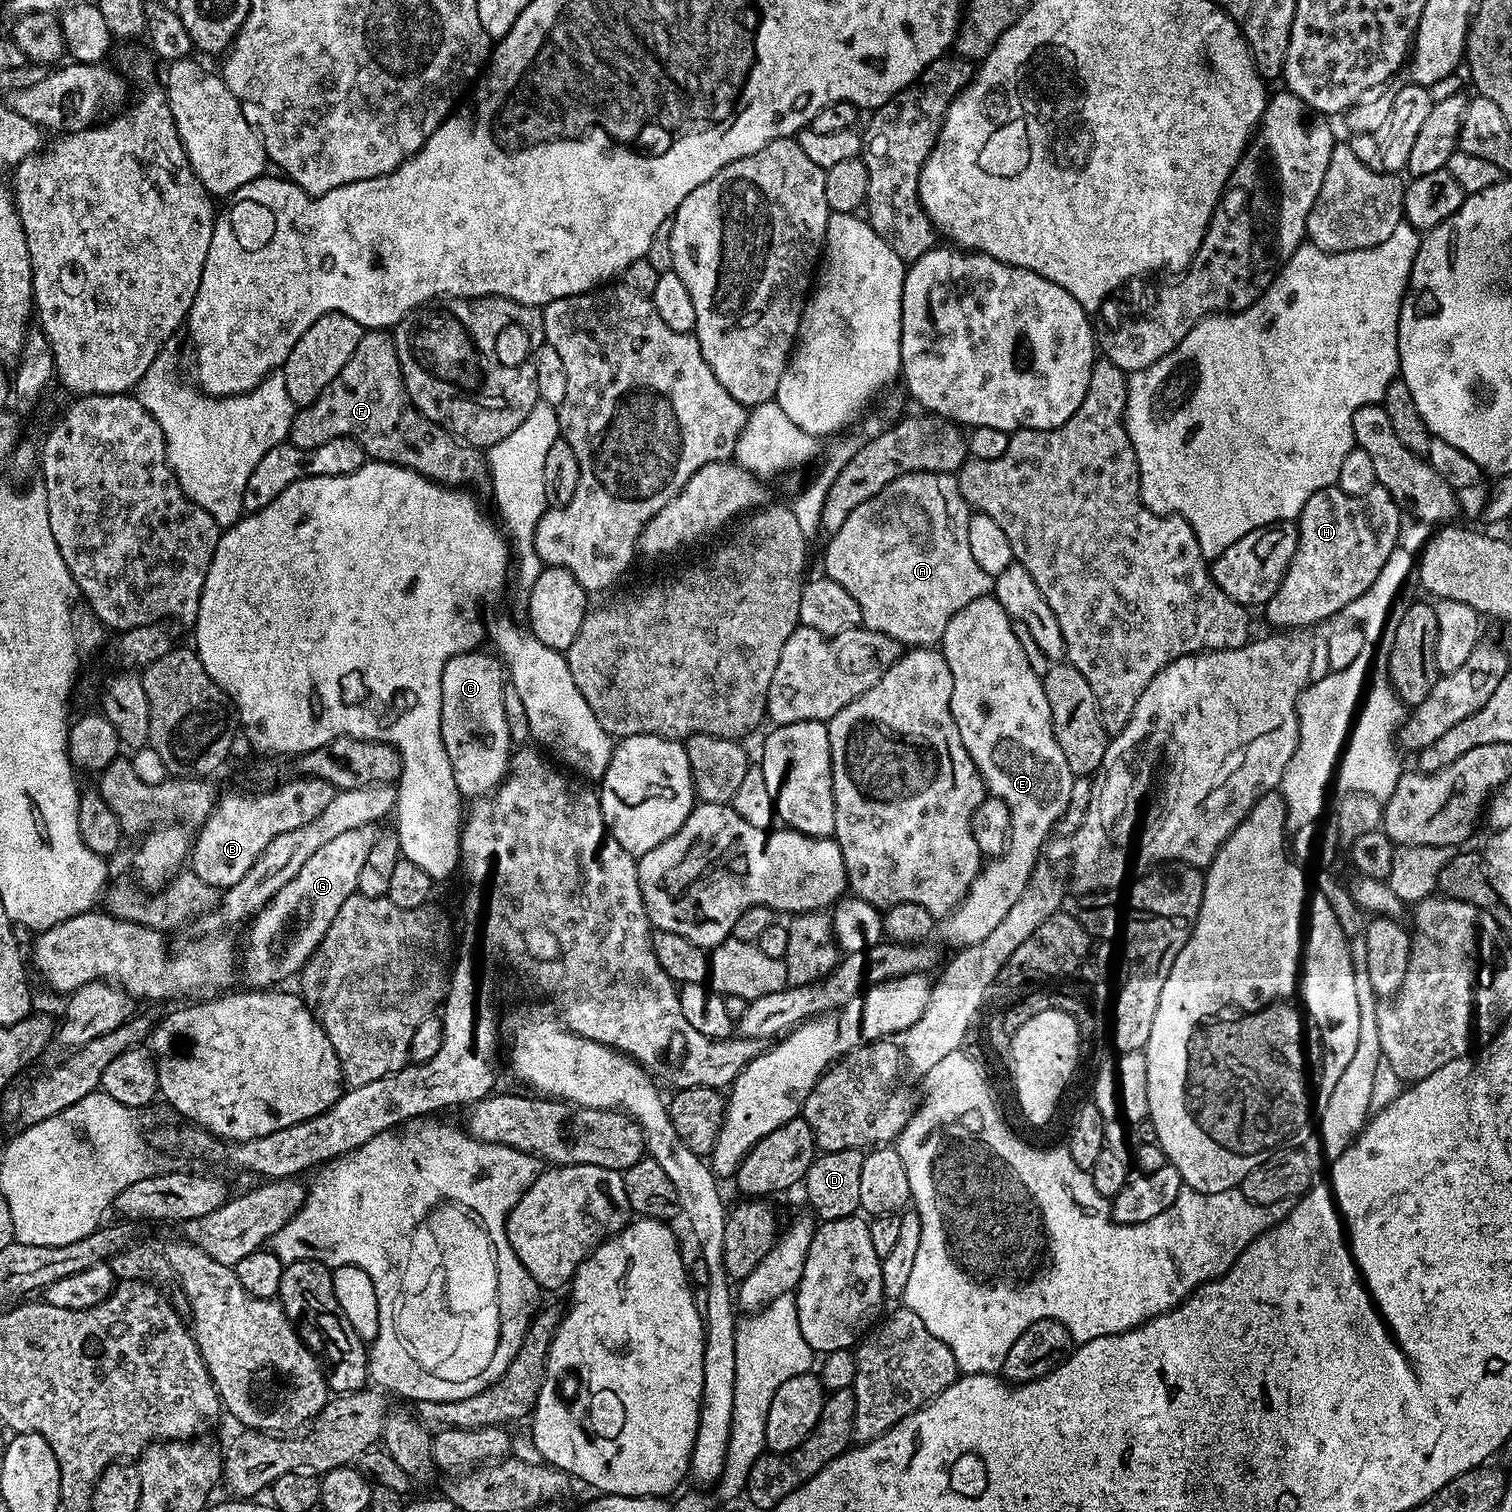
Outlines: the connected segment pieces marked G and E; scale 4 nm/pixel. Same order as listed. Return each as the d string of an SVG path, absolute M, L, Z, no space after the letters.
M374 824L357 826L355 830L350 830L347 834L341 834L339 838L333 840L327 846L321 846L319 850L307 860L306 866L274 894L272 901L261 911L252 917L247 925L248 937L242 944L242 956L244 952L244 980L245 985L256 990L268 990L273 986L280 986L283 980L295 977L304 969L304 964L312 955L317 946L326 938L326 930L330 930L330 922L334 922L334 914L338 914L342 902L350 898L357 892L358 873L362 871L362 866L366 862L366 854L370 854L374 842L378 842L381 829Z
M989 594L974 598L974 602L962 606L962 610L958 610L958 614L950 618L942 641L942 651L952 675L950 710L958 726L958 734L984 779L985 789L1006 802L1008 807L1008 840L1004 851L999 856L991 857L981 867L965 894L964 901L939 921L938 934L940 930L941 938L948 944L956 944L957 949L982 942L982 938L986 938L986 934L990 934L990 930L994 930L994 926L998 926L998 922L1006 918L1010 906L1018 902L1022 890L1026 890L1032 873L1038 867L1036 859L1040 856L1040 847L1047 842L1052 827L1060 824L1074 779L1070 766L1066 766L1066 754L1062 754L1062 746L1058 746L1054 738L1050 702L1046 702L1041 673L1030 666L1012 629L1013 623L1006 610L1002 610L995 595Z

